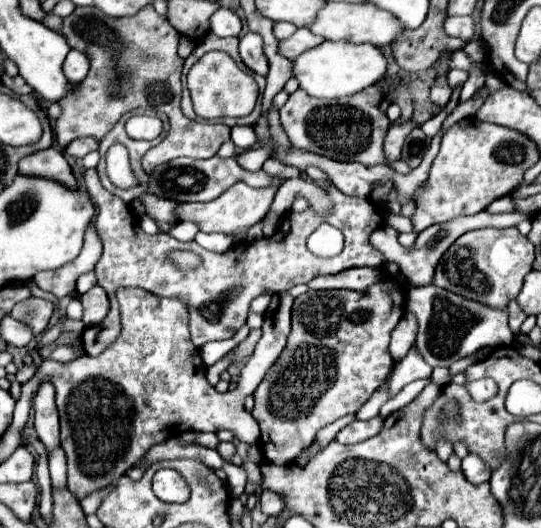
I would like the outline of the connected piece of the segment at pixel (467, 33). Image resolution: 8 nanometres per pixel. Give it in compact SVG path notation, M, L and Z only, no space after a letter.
M447 17L445 19L445 33L451 37L459 37L463 41L471 39L475 33L471 17Z

